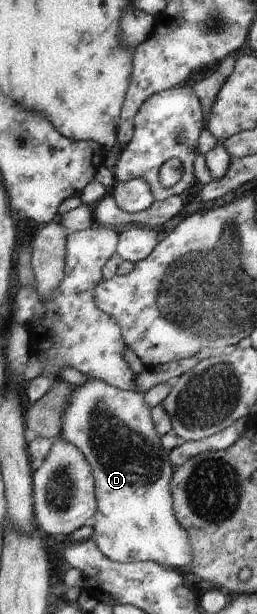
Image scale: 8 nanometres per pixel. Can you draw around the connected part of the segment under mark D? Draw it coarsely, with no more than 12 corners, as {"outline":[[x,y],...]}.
{"outline":[[72,387],[62,436],[92,468],[109,560],[192,564],[176,468],[144,394]]}

